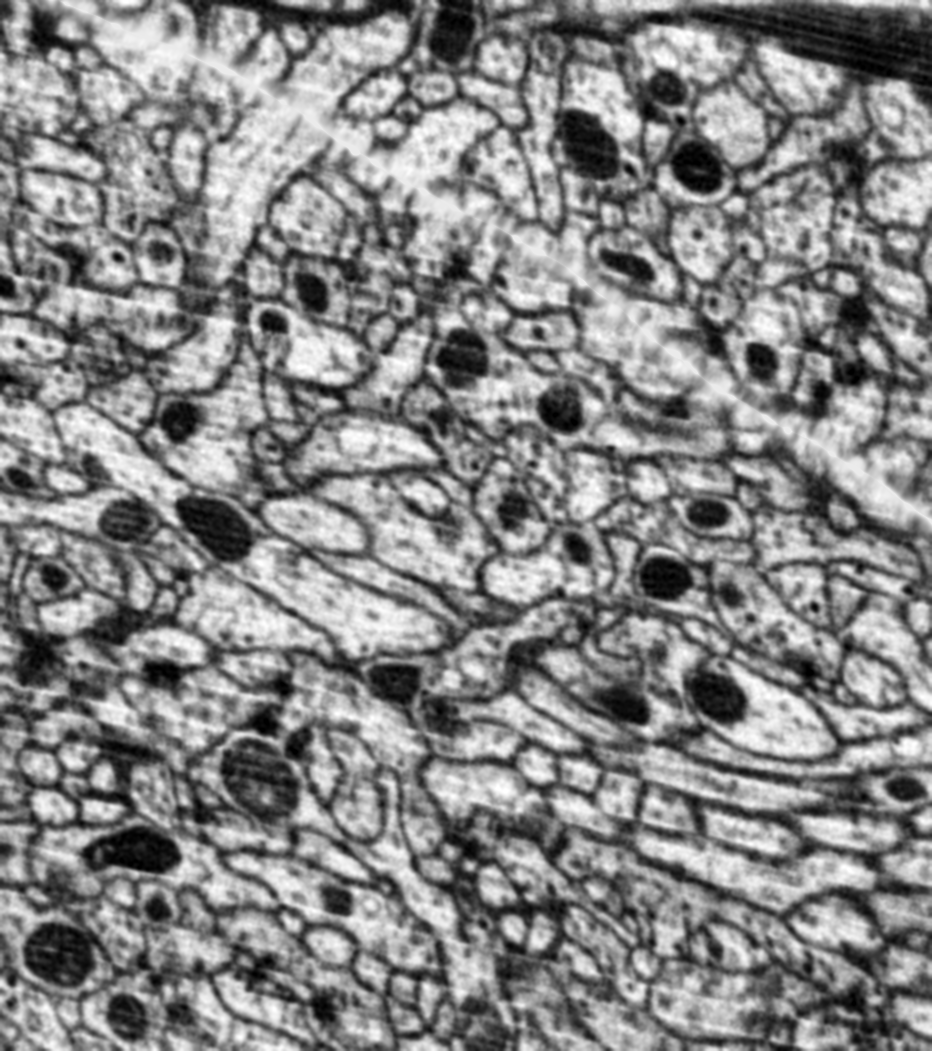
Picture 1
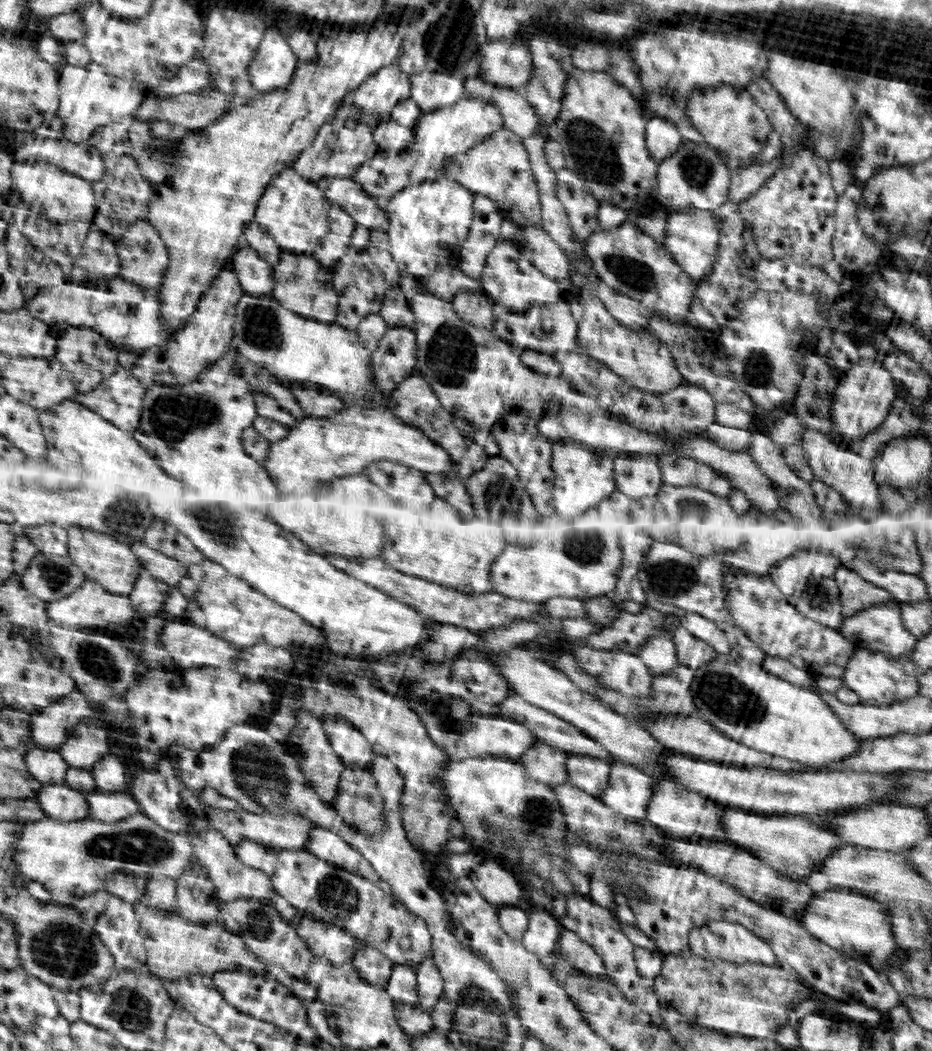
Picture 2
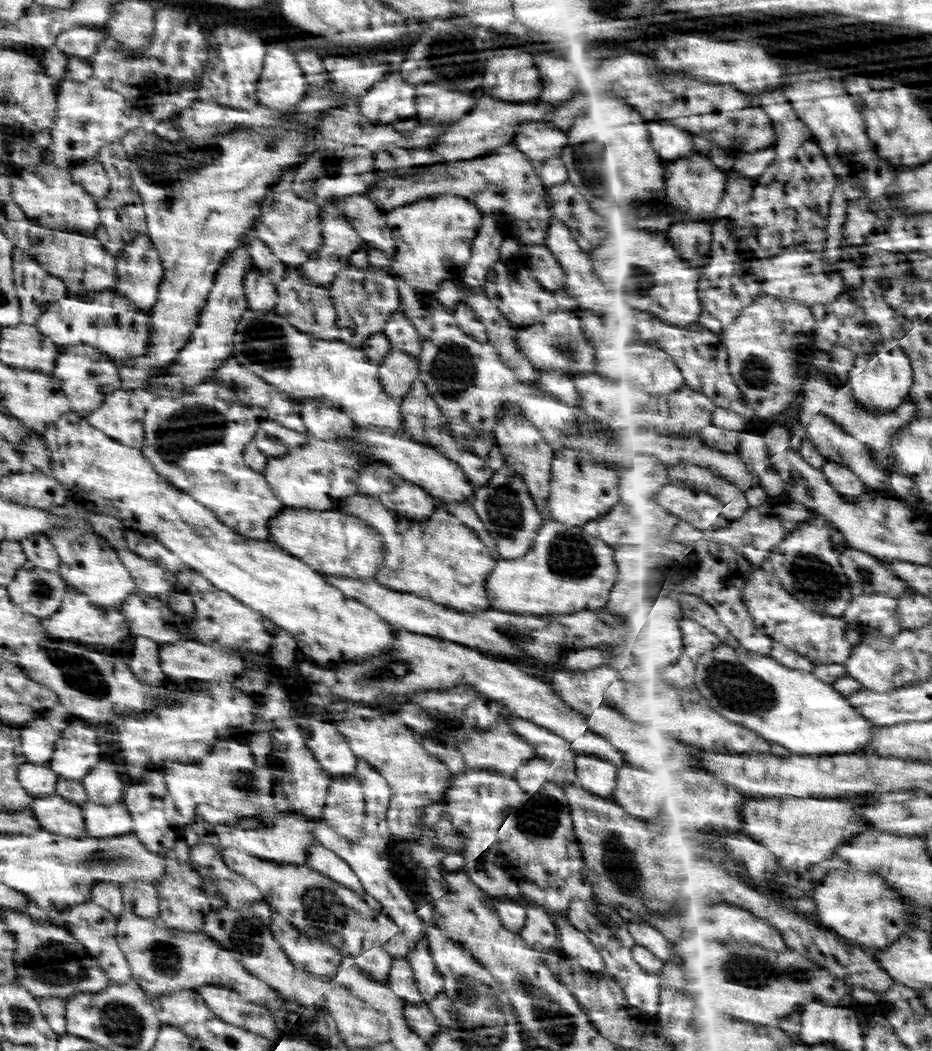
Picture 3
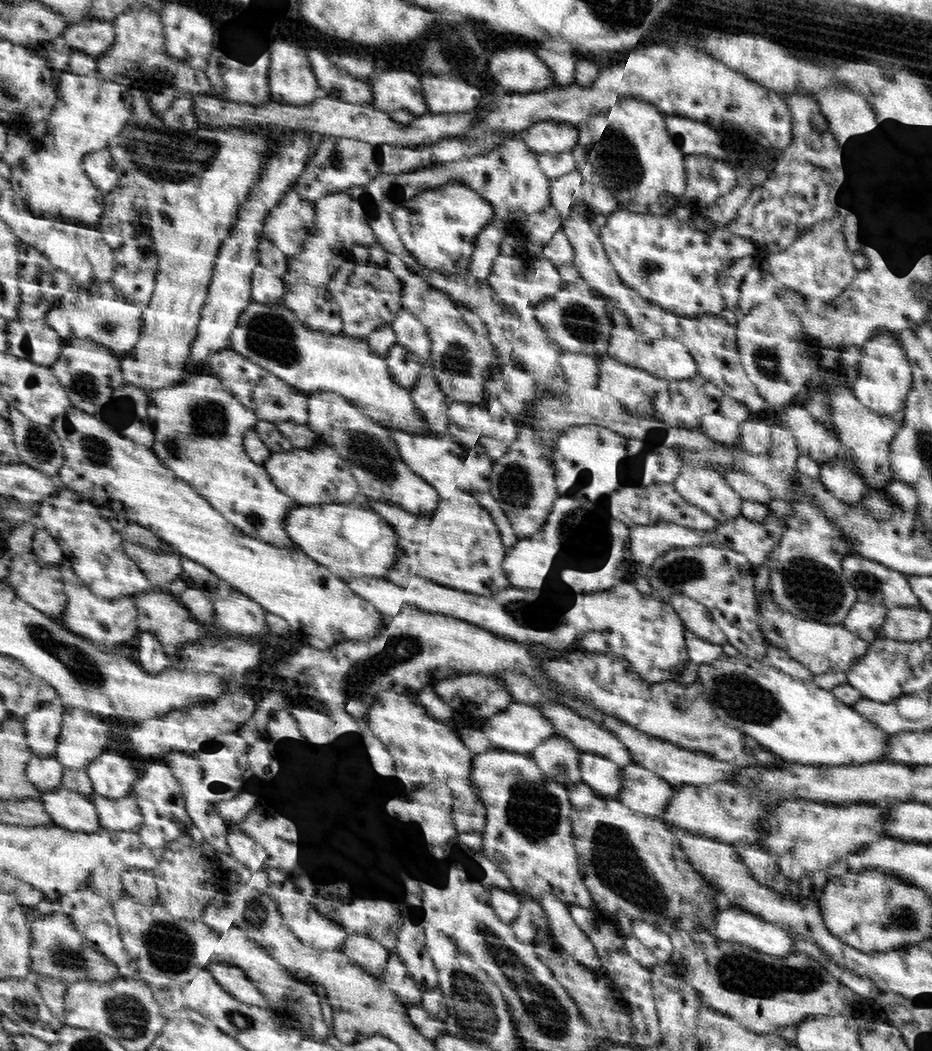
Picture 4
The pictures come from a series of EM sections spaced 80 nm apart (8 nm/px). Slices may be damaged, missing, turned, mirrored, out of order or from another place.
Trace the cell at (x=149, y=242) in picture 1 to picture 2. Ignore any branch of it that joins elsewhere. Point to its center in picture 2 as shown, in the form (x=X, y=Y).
(x=144, y=258)

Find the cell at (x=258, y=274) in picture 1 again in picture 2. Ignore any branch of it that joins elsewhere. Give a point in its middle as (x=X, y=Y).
(x=257, y=276)

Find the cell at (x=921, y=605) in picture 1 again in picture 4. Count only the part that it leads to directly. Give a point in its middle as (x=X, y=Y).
(x=903, y=625)

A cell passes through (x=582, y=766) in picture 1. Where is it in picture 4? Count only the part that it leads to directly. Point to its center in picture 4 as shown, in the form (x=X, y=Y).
(x=604, y=776)

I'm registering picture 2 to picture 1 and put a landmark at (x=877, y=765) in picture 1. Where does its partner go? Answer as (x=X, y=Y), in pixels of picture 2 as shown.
(x=878, y=762)

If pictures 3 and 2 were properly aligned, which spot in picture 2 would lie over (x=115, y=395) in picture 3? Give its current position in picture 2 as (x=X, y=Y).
(x=114, y=381)

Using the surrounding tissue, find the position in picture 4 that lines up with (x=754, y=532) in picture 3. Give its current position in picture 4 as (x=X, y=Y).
(x=751, y=539)

